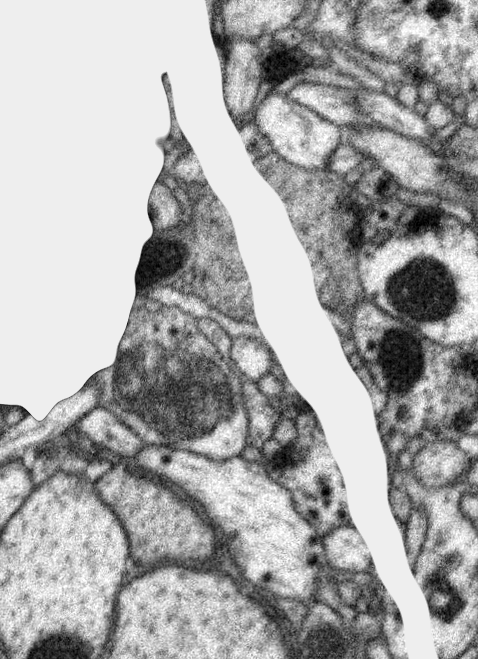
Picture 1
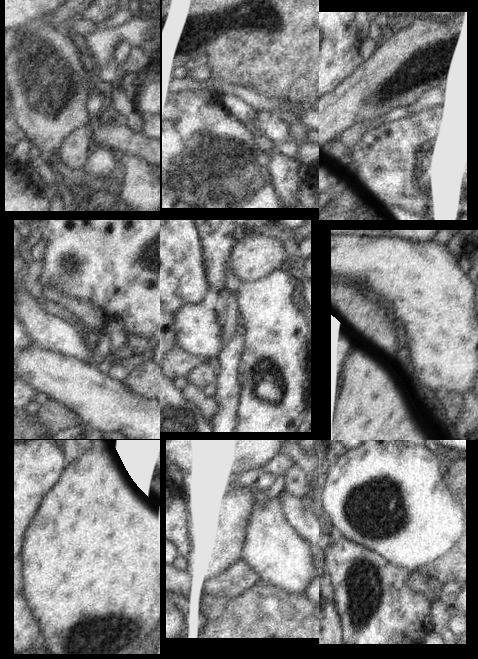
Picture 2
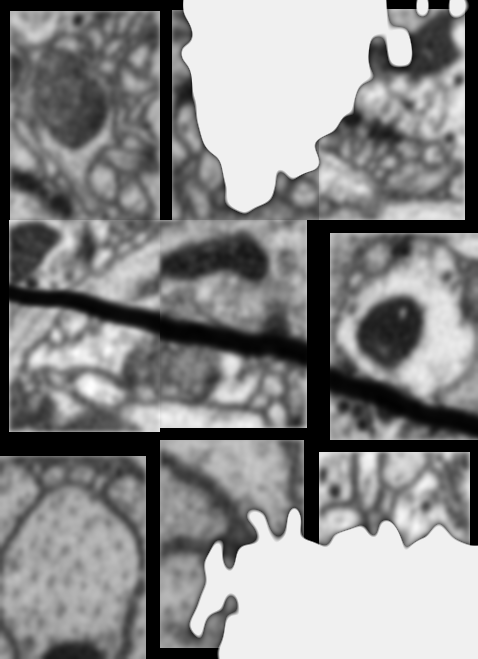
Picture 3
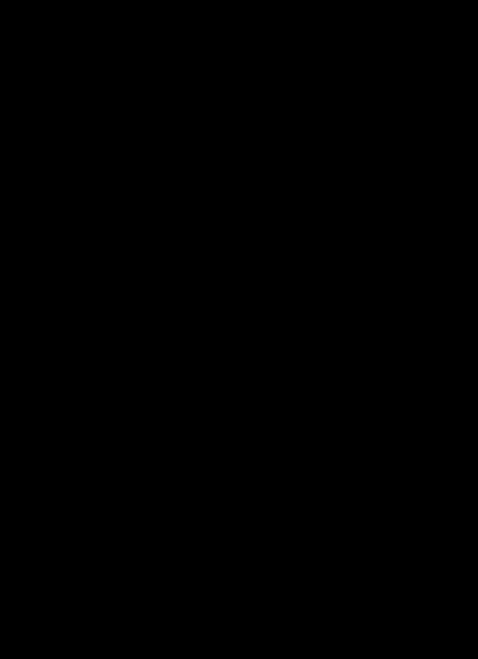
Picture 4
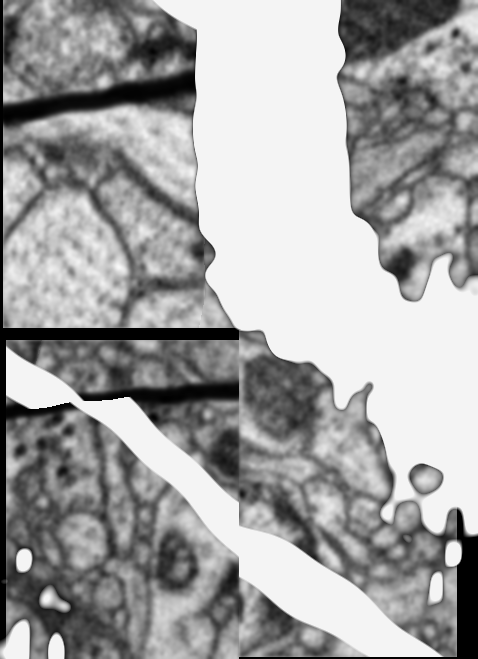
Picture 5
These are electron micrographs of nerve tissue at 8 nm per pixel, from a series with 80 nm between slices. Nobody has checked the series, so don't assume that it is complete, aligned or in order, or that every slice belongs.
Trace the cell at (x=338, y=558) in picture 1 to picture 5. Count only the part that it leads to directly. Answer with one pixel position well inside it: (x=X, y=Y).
(x=86, y=543)

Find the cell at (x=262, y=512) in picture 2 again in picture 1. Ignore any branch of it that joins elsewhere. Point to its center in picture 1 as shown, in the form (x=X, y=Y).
(x=296, y=133)

